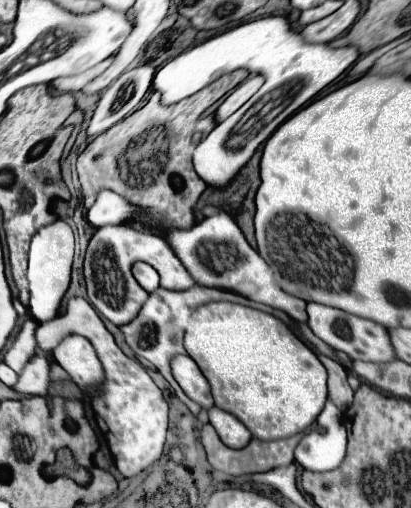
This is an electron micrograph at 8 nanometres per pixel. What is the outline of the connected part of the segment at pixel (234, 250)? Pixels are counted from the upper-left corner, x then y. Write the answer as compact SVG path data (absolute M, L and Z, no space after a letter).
M219 212L215 216L205 218L201 224L195 224L191 230L177 230L171 234L167 230L165 238L169 238L169 244L175 248L175 254L191 272L197 284L237 292L255 302L283 310L285 314L289 314L289 318L293 318L299 324L307 322L307 312L305 312L307 302L287 294L277 286L269 264L249 246L233 216Z

